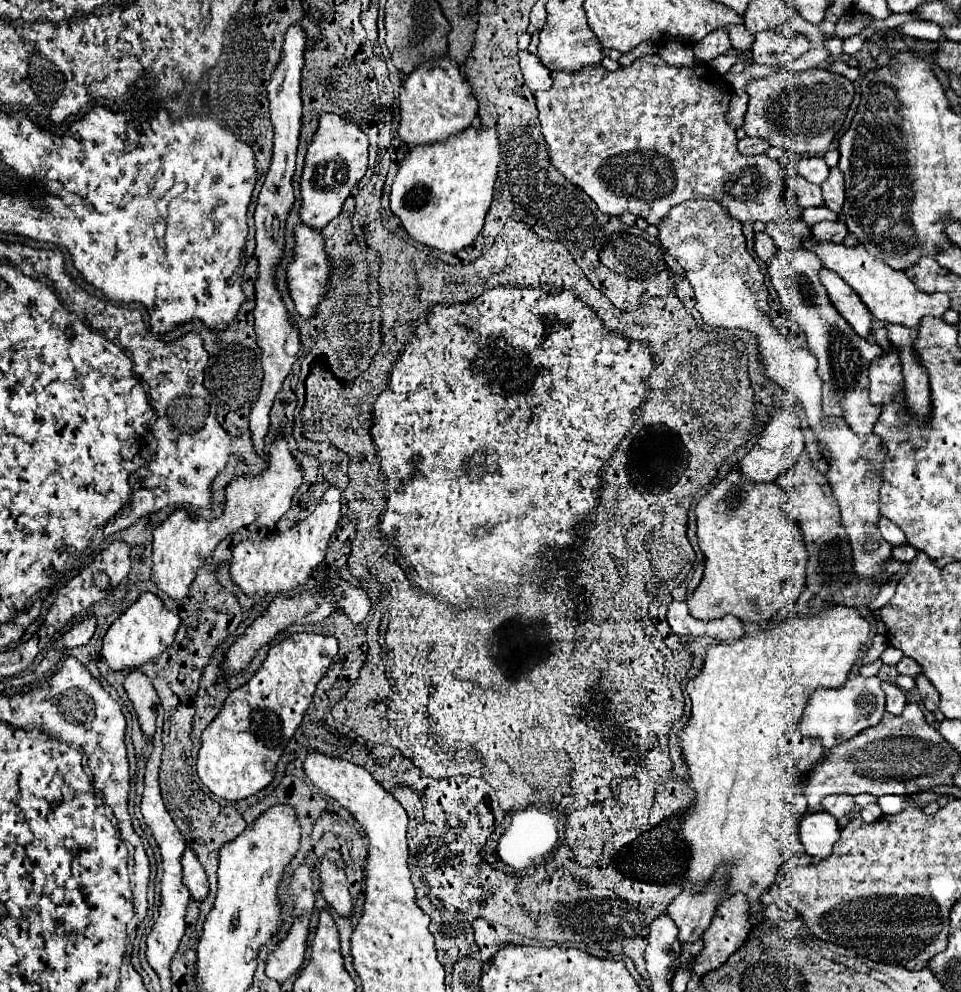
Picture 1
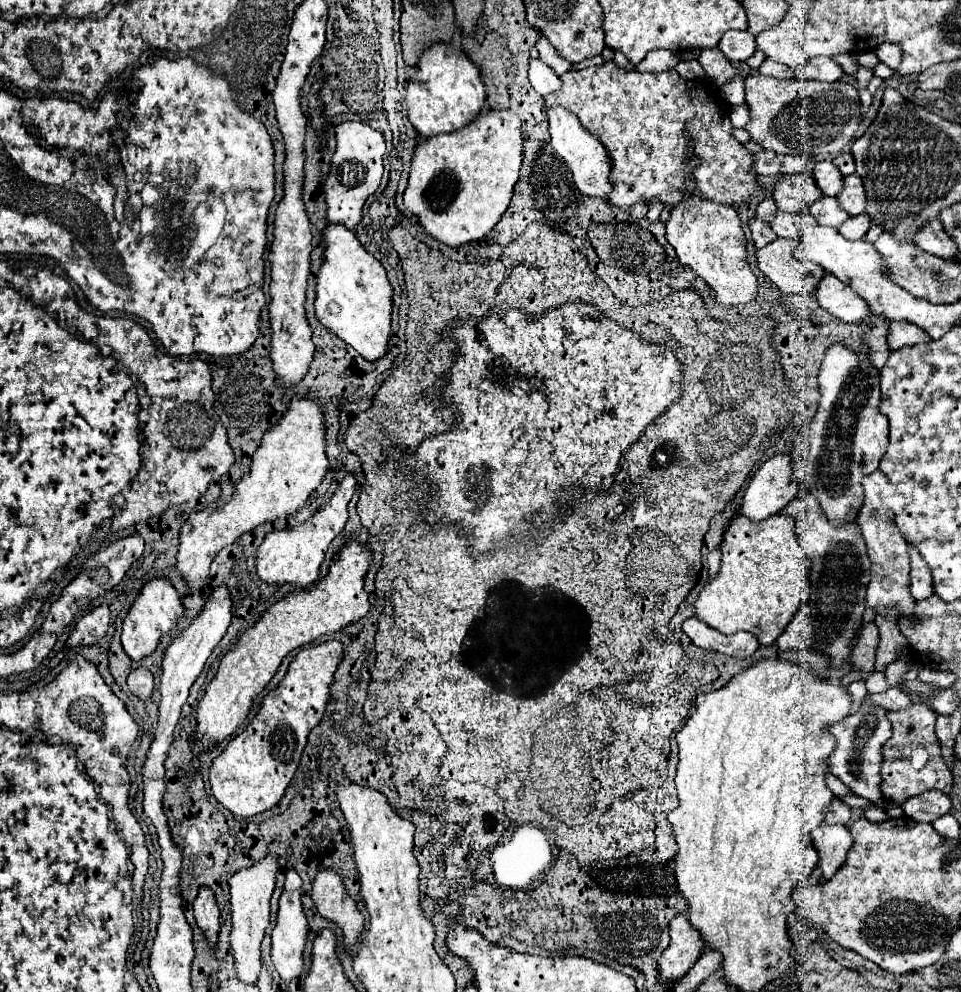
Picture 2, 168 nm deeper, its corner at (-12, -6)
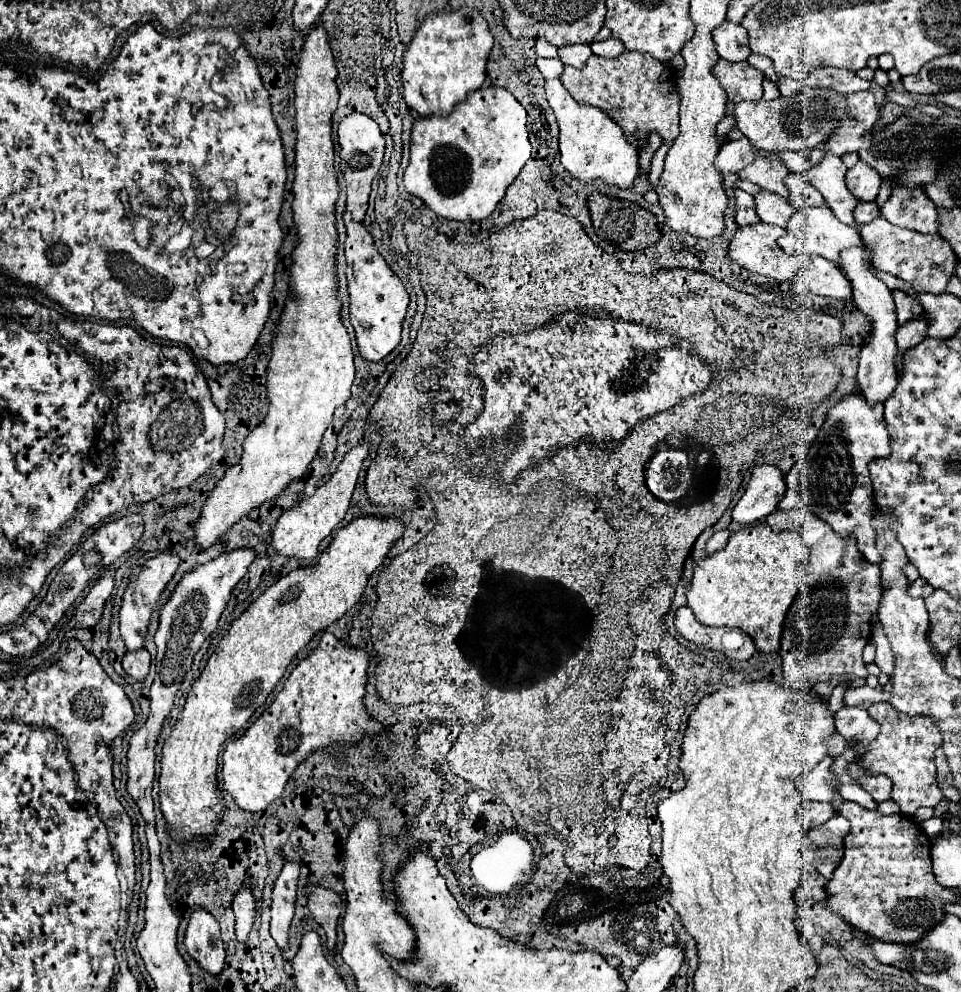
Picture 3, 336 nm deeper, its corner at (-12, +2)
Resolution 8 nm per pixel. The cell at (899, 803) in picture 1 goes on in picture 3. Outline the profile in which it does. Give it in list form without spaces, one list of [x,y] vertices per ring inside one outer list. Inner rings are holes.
[[[825,755],[811,771],[803,773],[797,779],[797,791],[801,791],[805,801],[831,801],[837,793],[837,781],[831,773],[833,757]]]

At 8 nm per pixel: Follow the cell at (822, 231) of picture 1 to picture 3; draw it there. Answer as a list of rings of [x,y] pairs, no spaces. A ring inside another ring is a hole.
[[[861,201],[861,203],[855,207],[853,215],[855,215],[855,221],[857,221],[859,225],[865,225],[865,223],[871,223],[873,219],[877,219],[877,217],[881,215],[881,209],[879,209],[879,205],[877,205],[875,201],[869,201],[869,203]]]

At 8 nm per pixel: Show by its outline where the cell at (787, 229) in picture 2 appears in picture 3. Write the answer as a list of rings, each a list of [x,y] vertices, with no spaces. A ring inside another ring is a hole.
[[[761,189],[755,197],[755,211],[757,211],[757,217],[763,221],[763,223],[771,223],[771,225],[779,225],[779,227],[785,227],[787,225],[787,219],[791,219],[793,215],[793,207],[787,203],[787,199],[771,193],[771,191],[765,191]]]

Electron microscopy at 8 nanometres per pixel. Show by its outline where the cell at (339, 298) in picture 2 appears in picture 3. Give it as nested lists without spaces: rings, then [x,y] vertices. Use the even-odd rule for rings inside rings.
[[[349,213],[343,215],[347,225],[345,257],[347,257],[347,279],[349,279],[349,301],[351,301],[351,325],[355,329],[359,353],[367,361],[381,361],[389,355],[401,341],[401,327],[407,315],[409,293],[401,279],[391,271],[385,259],[373,245],[369,231],[351,219]]]

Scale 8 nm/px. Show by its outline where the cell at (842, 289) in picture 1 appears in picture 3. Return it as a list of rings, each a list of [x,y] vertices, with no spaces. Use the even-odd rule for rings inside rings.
[[[813,257],[811,265],[805,269],[799,269],[799,273],[793,279],[793,291],[797,293],[797,281],[799,285],[805,285],[815,295],[825,295],[833,299],[851,299],[851,283],[839,267],[823,257]]]

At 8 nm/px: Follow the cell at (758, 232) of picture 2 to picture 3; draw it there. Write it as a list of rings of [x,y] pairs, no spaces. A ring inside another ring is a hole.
[[[735,189],[735,221],[737,221],[737,225],[759,221],[759,217],[755,215],[753,195],[749,195],[741,189]]]

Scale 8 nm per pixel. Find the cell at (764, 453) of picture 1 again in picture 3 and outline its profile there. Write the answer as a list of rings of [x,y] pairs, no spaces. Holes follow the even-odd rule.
[[[773,465],[755,467],[751,481],[733,507],[733,521],[741,525],[751,525],[765,519],[777,509],[777,503],[785,495],[783,473]]]

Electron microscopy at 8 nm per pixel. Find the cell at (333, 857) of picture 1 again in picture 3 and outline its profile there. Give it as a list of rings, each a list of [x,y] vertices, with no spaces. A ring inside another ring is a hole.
[[[315,887],[307,899],[307,907],[309,911],[313,913],[315,921],[325,929],[325,935],[327,935],[327,949],[333,951],[335,949],[335,929],[337,929],[337,921],[339,921],[339,915],[343,911],[343,901],[341,897],[331,891],[331,889],[325,889],[325,887]]]

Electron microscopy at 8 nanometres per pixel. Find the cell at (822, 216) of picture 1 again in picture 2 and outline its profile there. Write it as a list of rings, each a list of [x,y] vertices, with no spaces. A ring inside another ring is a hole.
[[[823,197],[819,203],[807,207],[807,211],[819,221],[819,225],[825,227],[839,227],[847,219],[847,213],[837,205],[833,197]]]

